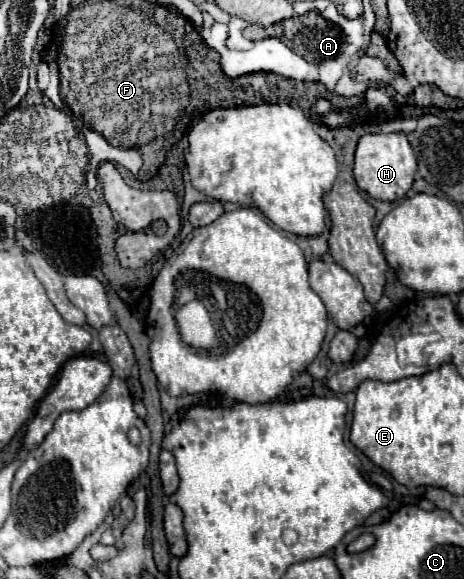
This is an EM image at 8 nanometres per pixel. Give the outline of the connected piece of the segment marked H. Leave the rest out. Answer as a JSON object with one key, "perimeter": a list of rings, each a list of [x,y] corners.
{"perimeter":[[[369,133],[363,135],[355,151],[353,177],[361,191],[379,201],[399,201],[407,195],[417,173],[417,159],[405,133]]]}

